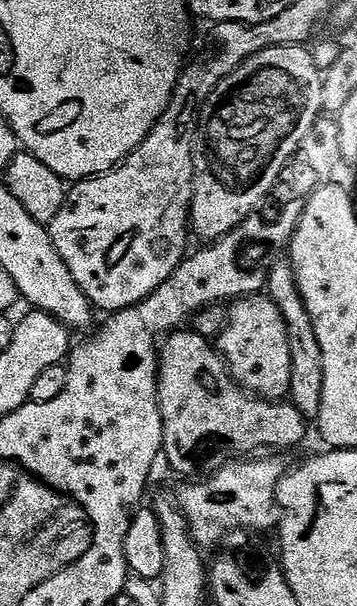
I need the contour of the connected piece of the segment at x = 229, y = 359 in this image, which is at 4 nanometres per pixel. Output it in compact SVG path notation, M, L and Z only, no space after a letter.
M257 294L241 298L231 305L228 312L229 324L220 336L218 351L224 358L233 380L245 392L262 400L280 402L290 390L290 338L282 310L267 295Z

